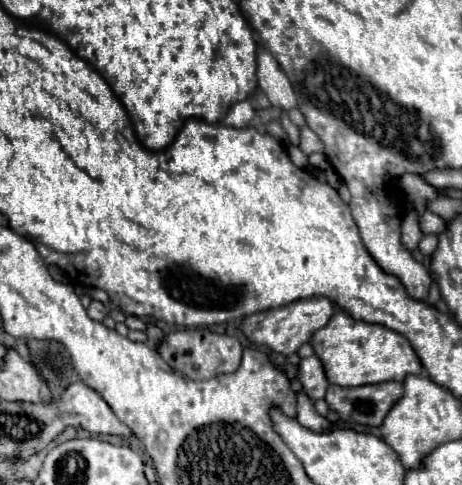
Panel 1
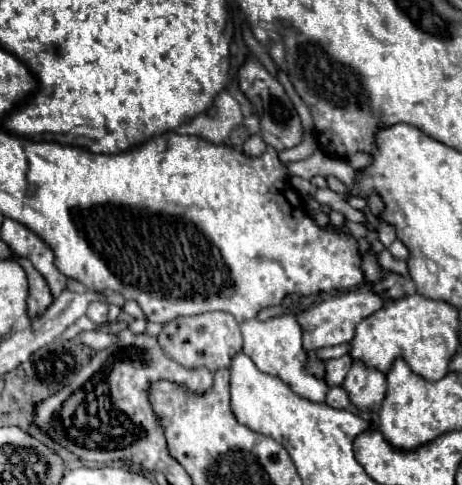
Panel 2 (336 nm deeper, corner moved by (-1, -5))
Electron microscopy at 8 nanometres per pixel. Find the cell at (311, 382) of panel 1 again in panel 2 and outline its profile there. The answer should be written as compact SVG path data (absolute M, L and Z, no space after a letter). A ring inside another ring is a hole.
M349 355L325 361L325 383L329 387L341 385L343 379L345 379L345 375L347 375L347 371L351 369L351 365L353 365L353 361L351 361Z

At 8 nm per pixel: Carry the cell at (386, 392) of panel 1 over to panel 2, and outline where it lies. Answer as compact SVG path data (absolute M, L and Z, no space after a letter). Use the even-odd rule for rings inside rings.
M355 361L353 367L349 369L343 389L349 395L349 401L359 409L359 411L379 411L381 403L387 393L387 381L385 375L365 367L363 363Z

